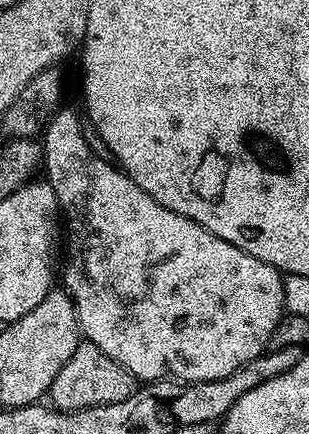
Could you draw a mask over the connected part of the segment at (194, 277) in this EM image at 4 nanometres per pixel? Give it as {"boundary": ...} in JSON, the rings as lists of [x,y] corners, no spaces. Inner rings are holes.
{"boundary":[[[59,110],[54,113],[54,117],[40,136],[44,176],[46,172],[45,179],[52,186],[58,199],[61,215],[64,217],[66,273],[63,276],[61,273],[60,280],[61,283],[62,280],[66,283],[63,284],[65,291],[69,292],[70,299],[74,301],[81,335],[89,343],[100,346],[100,350],[104,350],[104,354],[108,354],[108,358],[123,364],[138,382],[153,382],[167,378],[183,382],[208,382],[216,378],[228,378],[228,374],[232,374],[232,370],[252,362],[252,358],[261,356],[270,348],[272,330],[276,330],[276,326],[284,315],[286,299],[282,285],[283,273],[268,262],[260,262],[260,258],[252,258],[252,254],[232,246],[232,242],[224,242],[224,238],[216,238],[216,234],[212,234],[192,218],[184,218],[180,214],[160,206],[160,202],[156,202],[156,198],[152,198],[152,194],[140,190],[140,186],[136,186],[134,179],[126,175],[121,168],[104,162],[101,158],[96,158],[91,147],[84,140],[81,124],[82,120],[76,113]]]}

